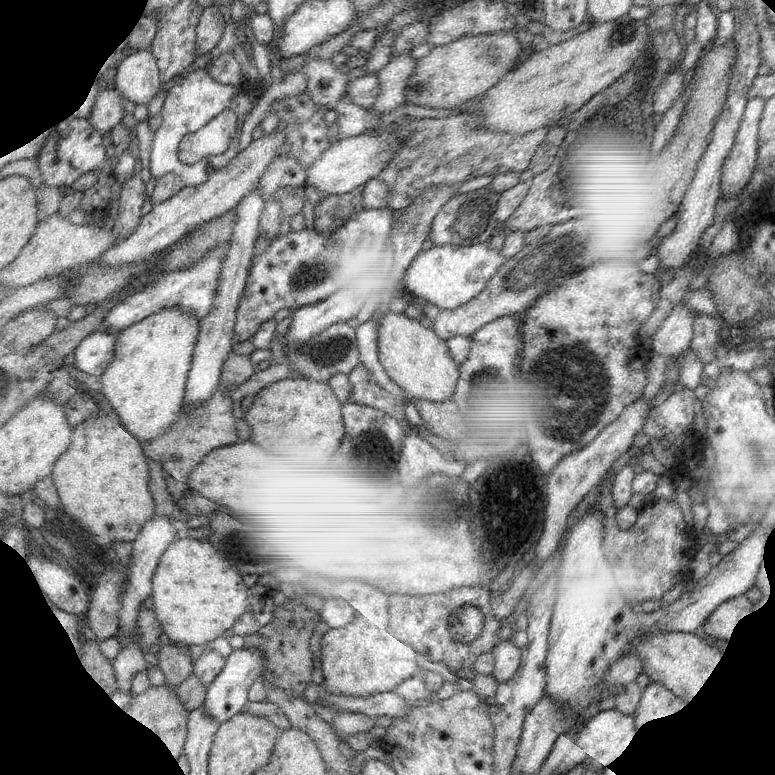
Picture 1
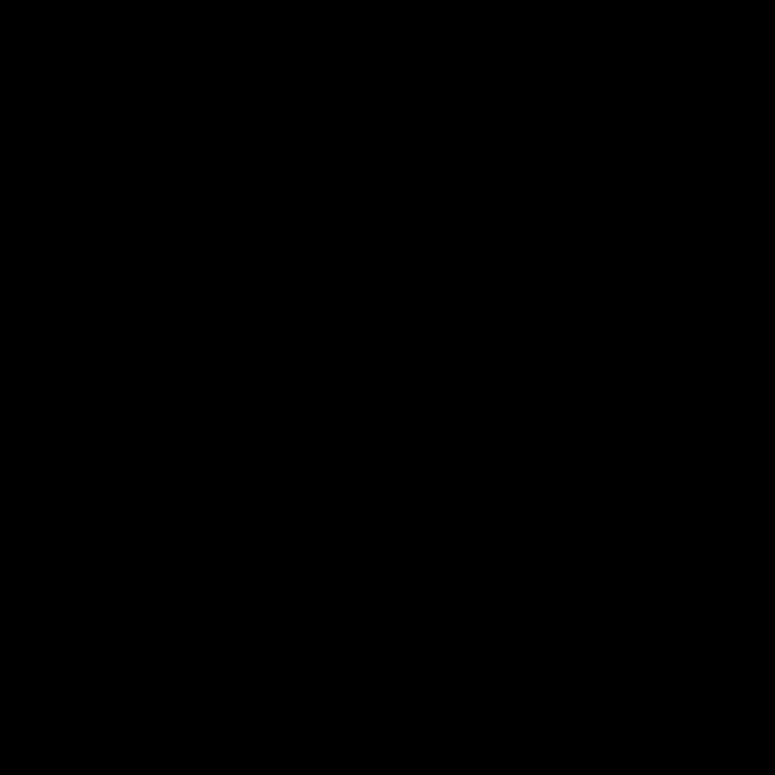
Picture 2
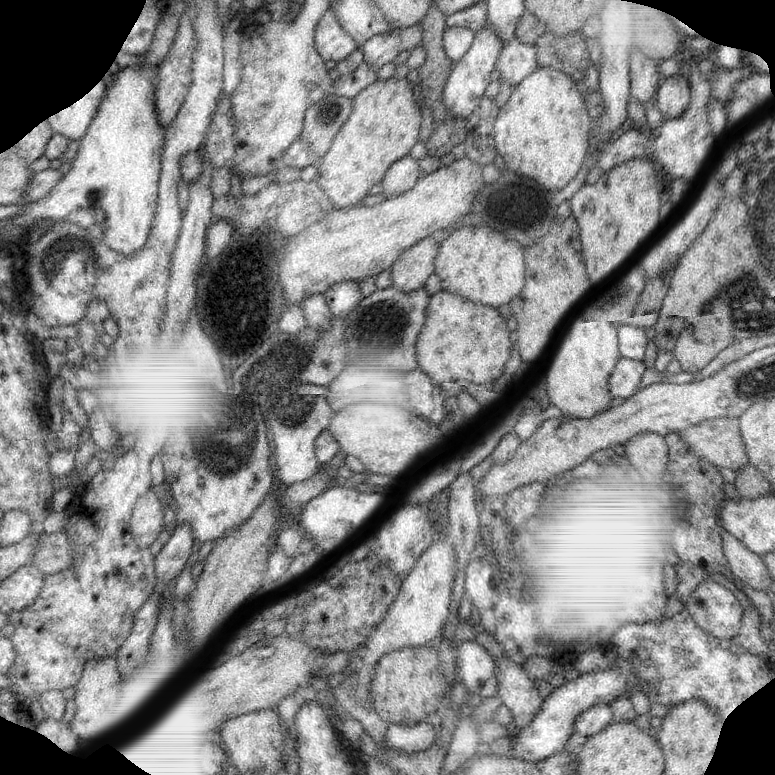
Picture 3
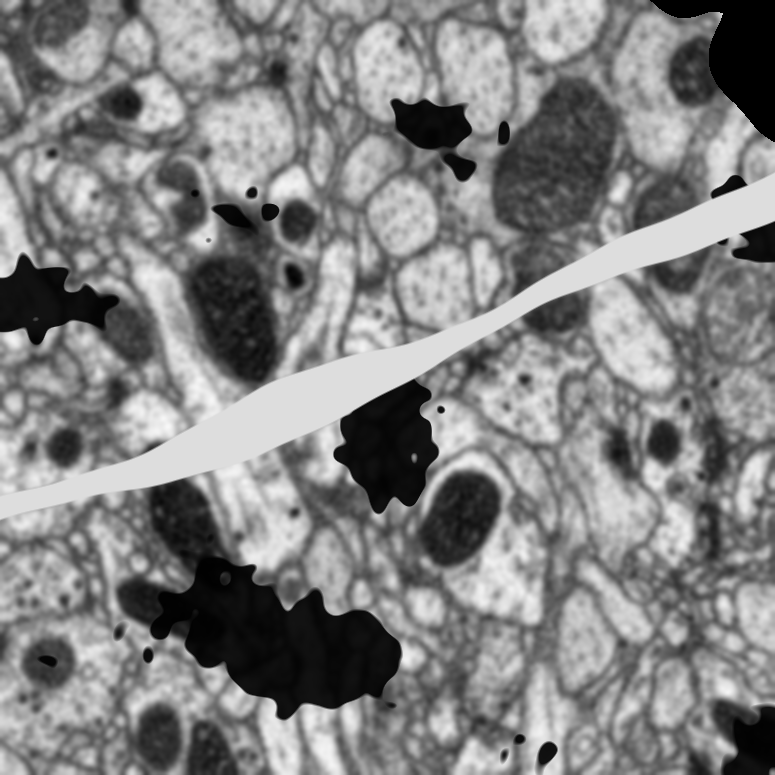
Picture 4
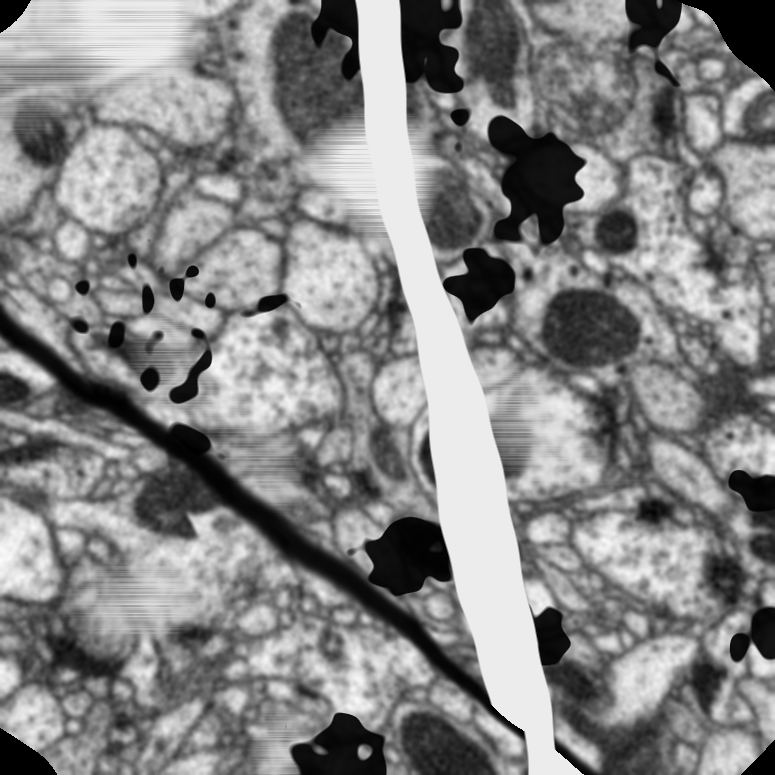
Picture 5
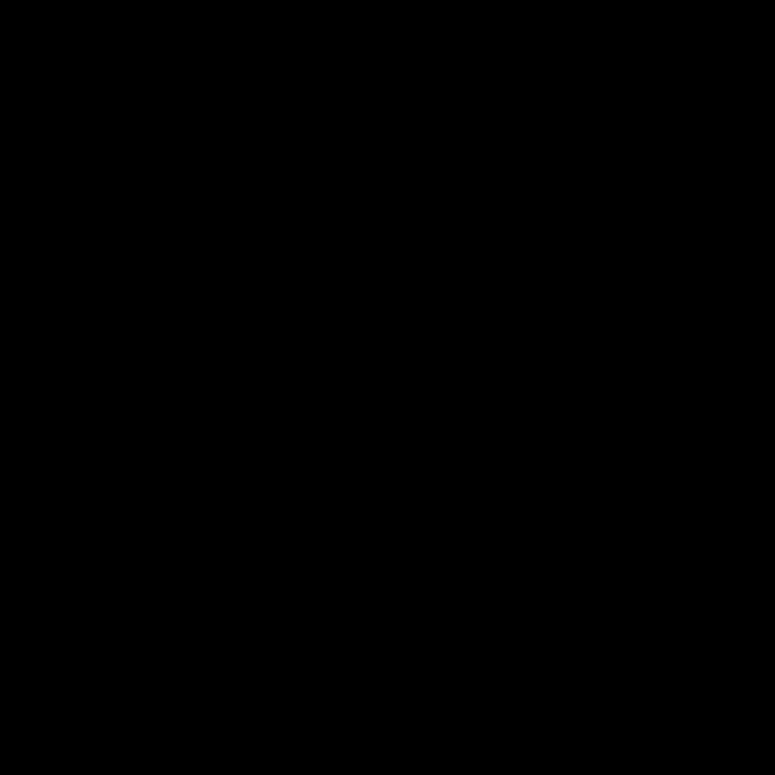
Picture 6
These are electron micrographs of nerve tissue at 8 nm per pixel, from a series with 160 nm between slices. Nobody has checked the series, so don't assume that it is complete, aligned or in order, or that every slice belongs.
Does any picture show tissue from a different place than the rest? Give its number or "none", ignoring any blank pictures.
none

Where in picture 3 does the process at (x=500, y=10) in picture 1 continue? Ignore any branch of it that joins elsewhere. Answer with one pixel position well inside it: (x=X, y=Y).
(x=402, y=739)

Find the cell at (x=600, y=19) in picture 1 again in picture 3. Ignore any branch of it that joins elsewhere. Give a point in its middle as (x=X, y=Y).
(x=252, y=741)

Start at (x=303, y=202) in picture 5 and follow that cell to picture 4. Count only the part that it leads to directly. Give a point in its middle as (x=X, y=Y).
(x=485, y=263)

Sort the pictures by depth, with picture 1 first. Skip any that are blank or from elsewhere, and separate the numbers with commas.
1, 3, 4, 5

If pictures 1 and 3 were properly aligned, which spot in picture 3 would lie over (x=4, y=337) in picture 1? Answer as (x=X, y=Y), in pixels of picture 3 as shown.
(x=710, y=348)

